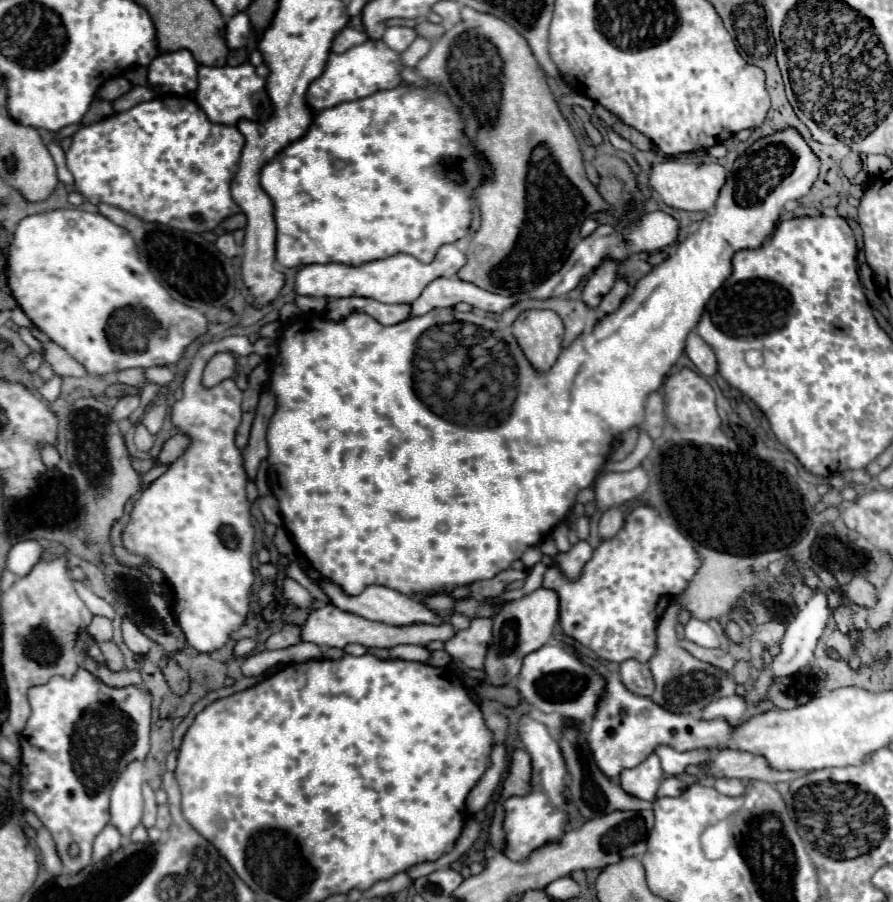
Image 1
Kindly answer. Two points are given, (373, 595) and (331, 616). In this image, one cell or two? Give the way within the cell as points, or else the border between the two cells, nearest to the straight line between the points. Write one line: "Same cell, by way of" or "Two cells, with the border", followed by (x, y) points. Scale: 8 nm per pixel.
Two cells, with the border (322, 590), (332, 601), (332, 604), (345, 613), (356, 614), (357, 617), (381, 623)

